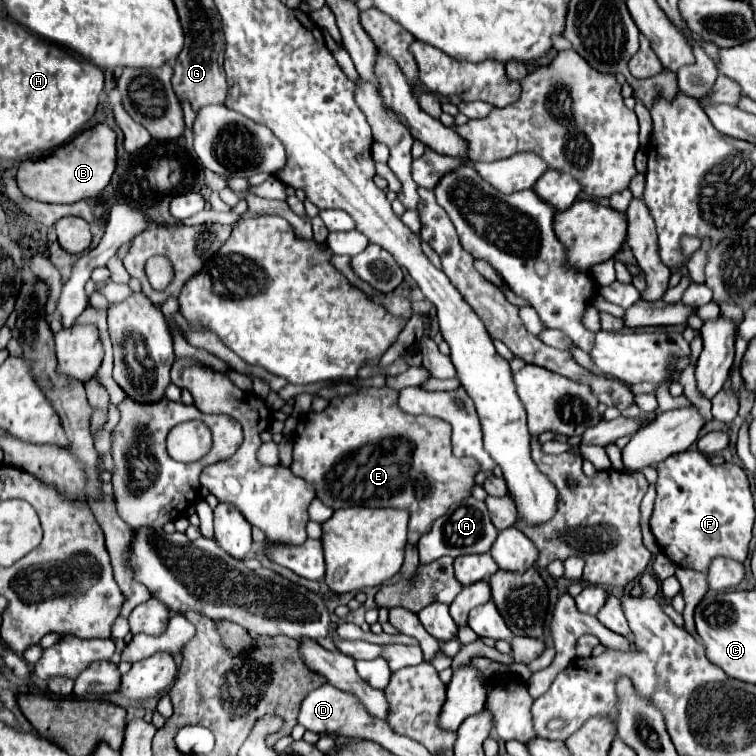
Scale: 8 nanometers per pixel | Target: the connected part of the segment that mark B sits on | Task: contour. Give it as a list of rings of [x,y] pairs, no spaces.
[[[98,124],[78,134],[54,154],[40,160],[26,160],[18,168],[18,188],[32,200],[50,204],[72,204],[98,196],[110,182],[116,168],[116,132],[108,124]]]

